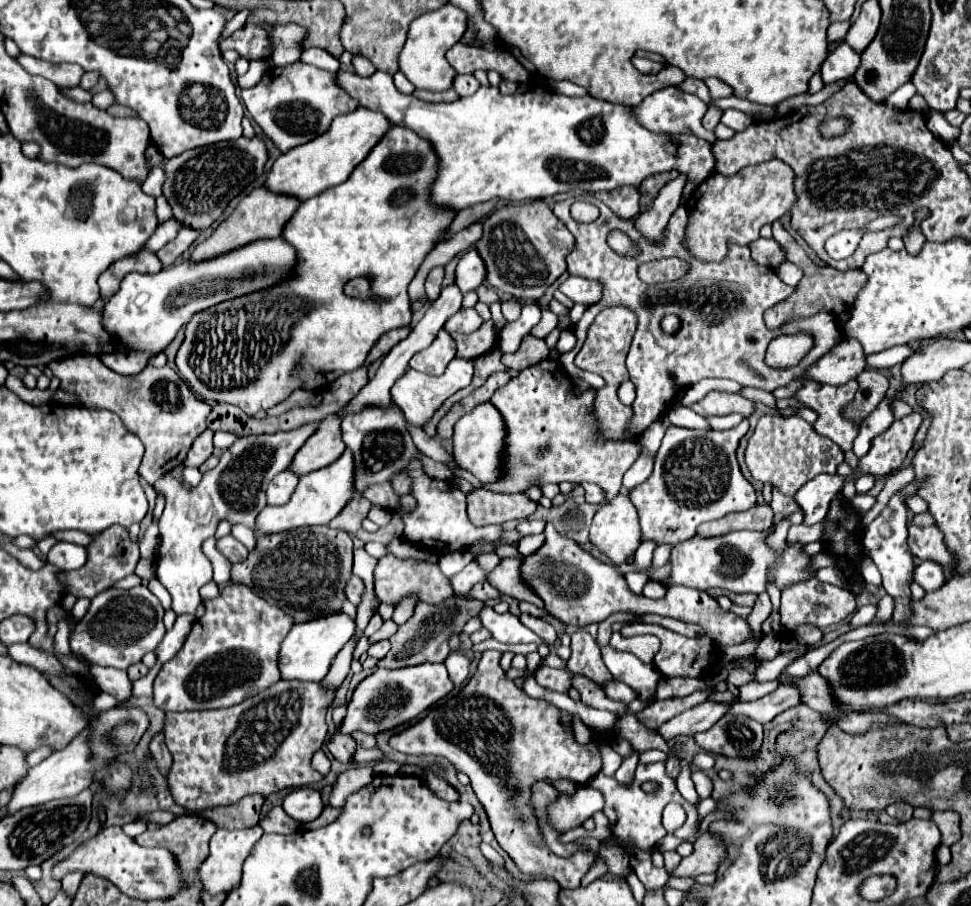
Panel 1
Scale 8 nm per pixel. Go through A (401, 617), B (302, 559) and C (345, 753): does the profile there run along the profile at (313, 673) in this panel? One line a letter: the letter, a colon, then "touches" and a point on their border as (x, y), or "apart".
A: apart
B: touches (317, 618)
C: apart

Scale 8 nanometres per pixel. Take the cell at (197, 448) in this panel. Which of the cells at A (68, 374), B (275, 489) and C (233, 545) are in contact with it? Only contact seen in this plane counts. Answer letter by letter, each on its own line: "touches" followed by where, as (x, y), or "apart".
A: touches (192, 444)
B: apart
C: apart

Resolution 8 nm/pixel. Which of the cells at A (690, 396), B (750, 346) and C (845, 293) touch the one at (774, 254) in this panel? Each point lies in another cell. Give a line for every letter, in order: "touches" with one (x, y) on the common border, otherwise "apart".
A: apart
B: touches (758, 262)
C: touches (780, 246)

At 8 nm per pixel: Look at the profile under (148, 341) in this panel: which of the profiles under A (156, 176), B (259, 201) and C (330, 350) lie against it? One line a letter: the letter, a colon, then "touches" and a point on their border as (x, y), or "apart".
A: apart
B: touches (234, 249)
C: touches (259, 290)

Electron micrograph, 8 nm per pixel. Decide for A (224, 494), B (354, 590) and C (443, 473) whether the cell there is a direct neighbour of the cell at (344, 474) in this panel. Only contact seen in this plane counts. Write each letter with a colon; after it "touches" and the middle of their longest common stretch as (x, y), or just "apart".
A: touches (258, 515)
B: apart
C: touches (354, 469)

